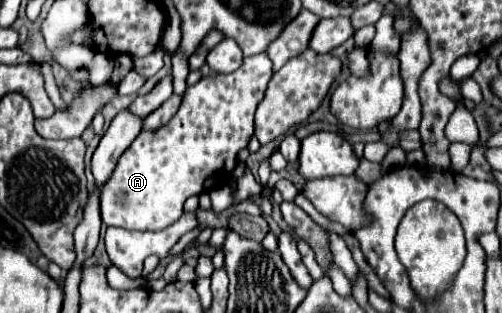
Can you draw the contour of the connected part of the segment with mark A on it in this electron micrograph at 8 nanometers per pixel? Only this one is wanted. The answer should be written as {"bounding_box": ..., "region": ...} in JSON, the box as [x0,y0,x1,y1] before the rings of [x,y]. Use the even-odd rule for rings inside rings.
{"bounding_box":[101,53,273,231],"region":[[[261,53],[261,55],[245,57],[245,59],[243,59],[243,65],[241,65],[237,71],[229,73],[229,75],[213,75],[211,79],[201,79],[195,87],[187,87],[187,91],[185,91],[185,95],[183,95],[183,101],[181,101],[181,107],[179,107],[179,111],[171,117],[171,121],[169,121],[167,125],[163,125],[161,129],[153,131],[153,133],[151,133],[151,131],[139,133],[139,137],[133,141],[133,145],[121,155],[121,159],[119,159],[119,163],[117,163],[117,169],[113,171],[111,179],[109,179],[109,181],[103,185],[103,189],[101,189],[101,219],[103,219],[103,223],[105,223],[105,225],[113,225],[113,227],[133,229],[133,231],[161,231],[161,229],[169,227],[171,223],[175,223],[175,221],[181,217],[181,213],[183,213],[183,203],[185,203],[187,197],[199,195],[199,193],[203,193],[203,191],[209,191],[213,185],[217,187],[217,185],[221,185],[221,183],[225,183],[225,181],[229,181],[229,177],[233,175],[233,169],[235,169],[235,165],[237,165],[237,153],[239,153],[239,149],[247,147],[249,137],[253,135],[253,113],[255,113],[257,103],[263,99],[265,89],[267,89],[267,83],[269,83],[271,77],[273,77],[271,59],[269,59],[265,53]]]}

